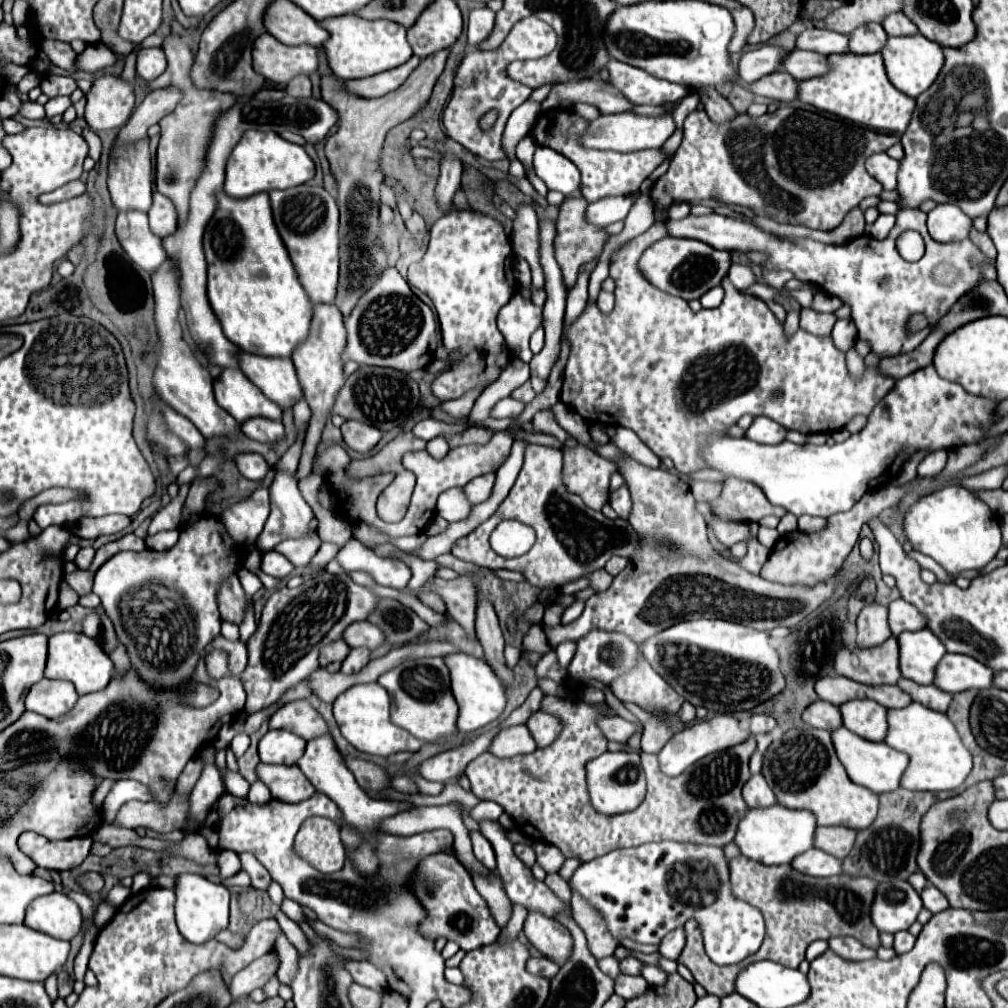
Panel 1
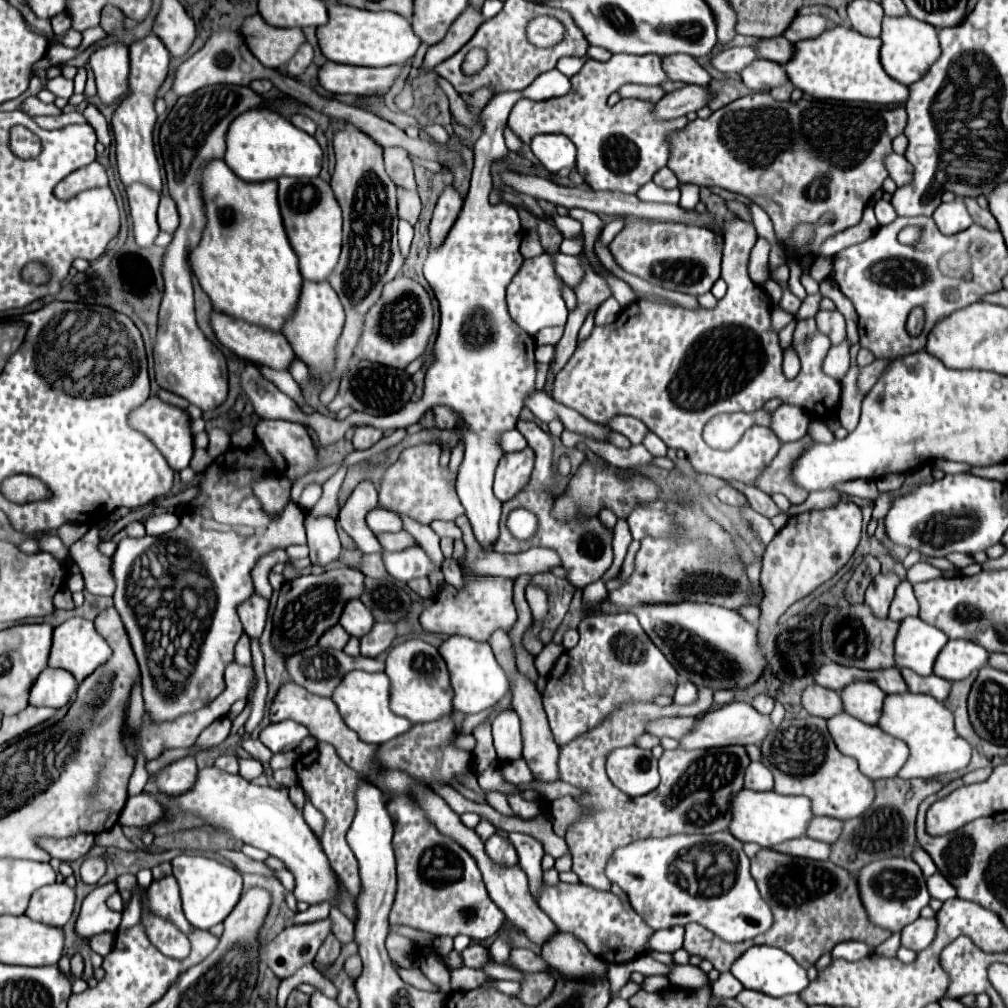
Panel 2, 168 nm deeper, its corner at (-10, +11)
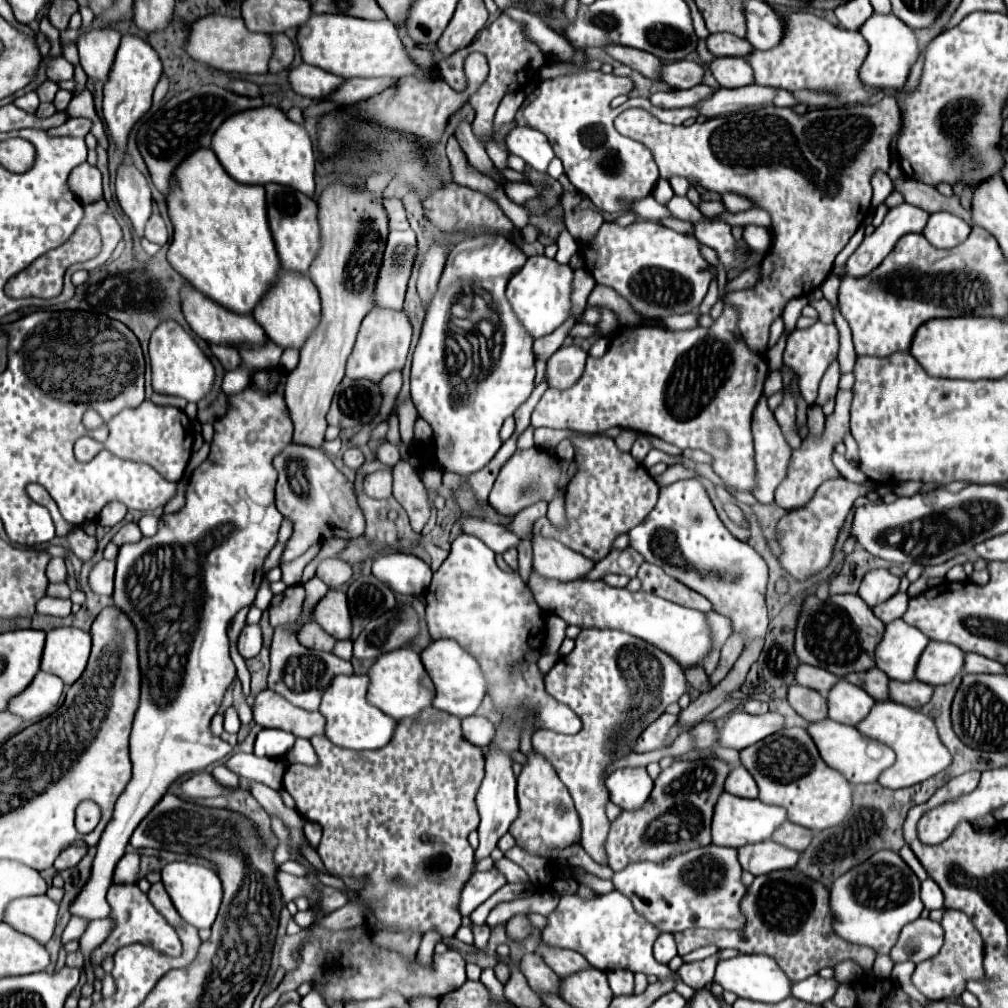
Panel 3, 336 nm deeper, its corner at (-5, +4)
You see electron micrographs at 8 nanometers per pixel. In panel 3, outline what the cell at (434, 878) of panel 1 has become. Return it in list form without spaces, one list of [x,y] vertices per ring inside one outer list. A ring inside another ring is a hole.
[[[429,709],[417,721],[399,721],[389,745],[377,751],[341,749],[325,737],[313,737],[311,745],[319,763],[311,767],[291,765],[285,771],[283,787],[295,799],[297,811],[323,827],[317,853],[325,869],[337,877],[363,877],[365,885],[359,889],[359,897],[387,931],[413,931],[419,935],[437,931],[441,937],[453,937],[461,927],[461,893],[475,871],[475,851],[467,835],[479,825],[475,793],[485,765],[479,747],[465,741],[461,719]]]

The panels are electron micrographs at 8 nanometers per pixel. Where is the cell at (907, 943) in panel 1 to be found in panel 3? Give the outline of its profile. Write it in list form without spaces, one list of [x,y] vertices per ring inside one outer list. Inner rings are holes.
[[[917,919],[901,929],[901,935],[891,949],[891,959],[895,963],[913,961],[921,963],[939,953],[943,945],[943,929],[931,919]]]

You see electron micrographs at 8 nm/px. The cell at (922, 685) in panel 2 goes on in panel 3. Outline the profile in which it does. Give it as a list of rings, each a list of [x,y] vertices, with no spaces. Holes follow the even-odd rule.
[[[891,681],[889,683],[889,693],[891,693],[891,699],[897,701],[897,703],[903,703],[907,707],[913,707],[913,709],[921,709],[923,705],[927,705],[933,697],[933,687],[927,685],[927,683],[921,683],[921,681]]]

